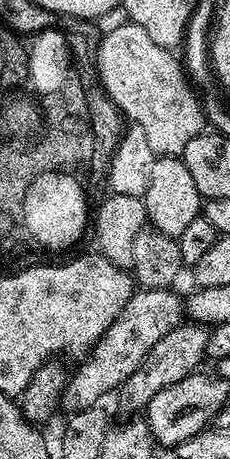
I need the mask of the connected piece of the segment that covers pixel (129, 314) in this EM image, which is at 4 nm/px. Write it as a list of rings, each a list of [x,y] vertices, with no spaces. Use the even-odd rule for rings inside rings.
[[[174,288],[139,289],[131,296],[129,303],[125,303],[125,311],[116,319],[113,327],[109,327],[109,331],[101,335],[90,353],[78,362],[79,370],[68,376],[62,398],[62,404],[66,408],[68,405],[68,410],[88,409],[91,405],[99,405],[110,389],[118,390],[129,379],[129,375],[133,375],[133,371],[141,367],[161,335],[169,335],[173,327],[181,324],[185,317],[185,301],[175,292]]]

